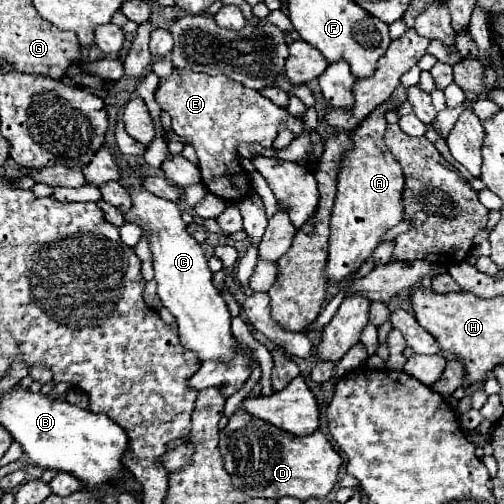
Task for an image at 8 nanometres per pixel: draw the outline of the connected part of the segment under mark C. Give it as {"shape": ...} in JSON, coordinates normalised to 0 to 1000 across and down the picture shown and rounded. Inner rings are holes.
{"shape":[[[258,337],[258,353],[242,353],[242,369],[262,385],[262,417],[250,421],[250,437],[270,440],[274,448],[298,452],[298,492],[306,508],[306,540],[313,560],[313,587],[321,603],[337,615],[353,643],[357,683],[385,698],[397,718],[460,718],[468,706],[468,675],[456,651],[460,627],[437,587],[433,571],[421,560],[421,540],[405,508],[401,488],[369,460],[369,444],[357,433],[357,417],[345,401],[321,397],[282,373],[278,337]]]}

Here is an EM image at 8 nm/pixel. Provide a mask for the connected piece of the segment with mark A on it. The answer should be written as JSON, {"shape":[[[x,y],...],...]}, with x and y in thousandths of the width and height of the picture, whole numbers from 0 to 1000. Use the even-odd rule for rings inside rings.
{"shape":[[[790,171],[774,198],[730,226],[730,234],[722,234],[698,262],[702,298],[694,298],[679,321],[671,345],[671,381],[655,429],[651,520],[643,536],[651,560],[675,560],[710,536],[714,524],[738,508],[762,464],[798,437],[802,349],[794,325],[778,306],[770,306],[770,294],[758,278],[766,258],[762,226],[778,214],[790,214],[798,202],[806,202],[806,179]]]}

